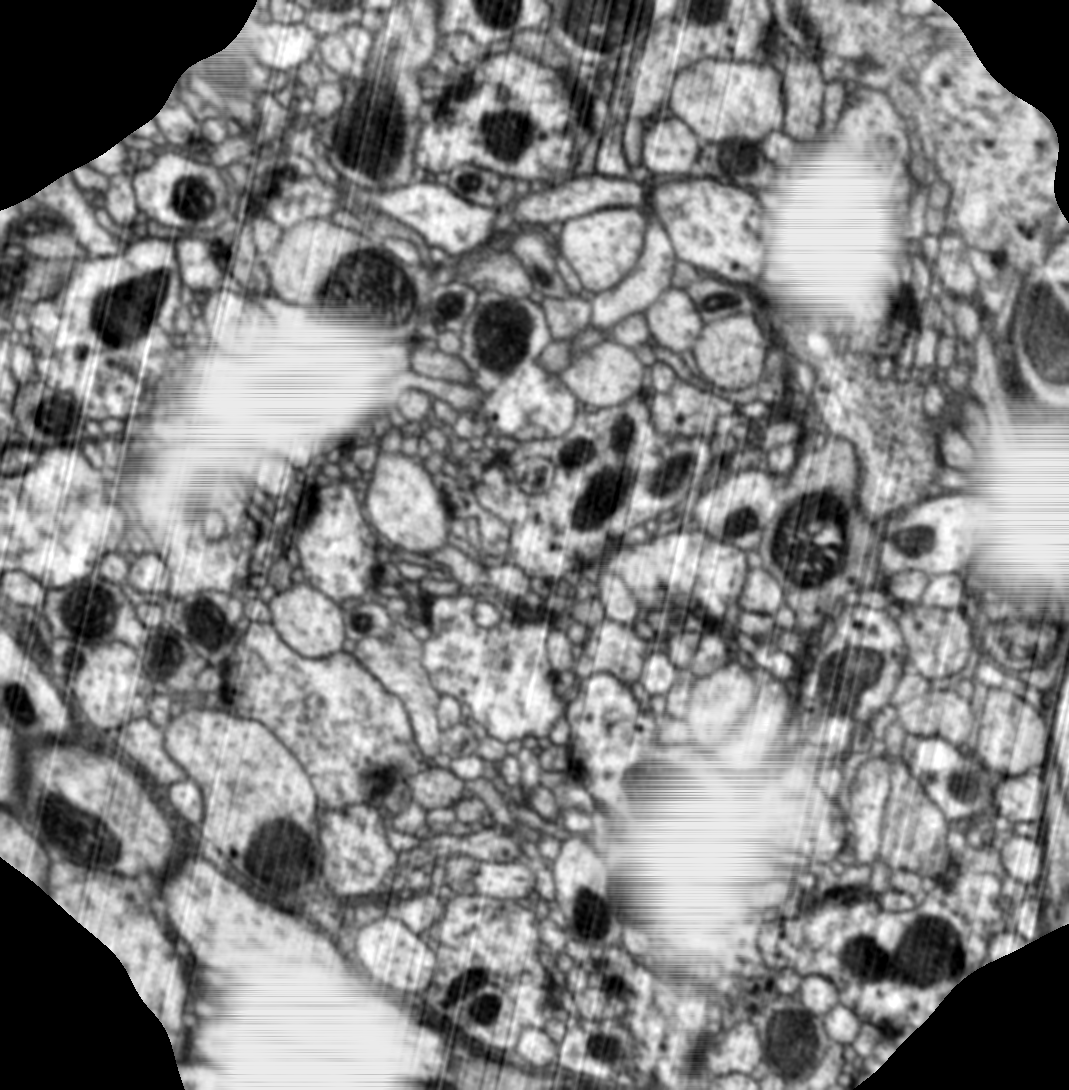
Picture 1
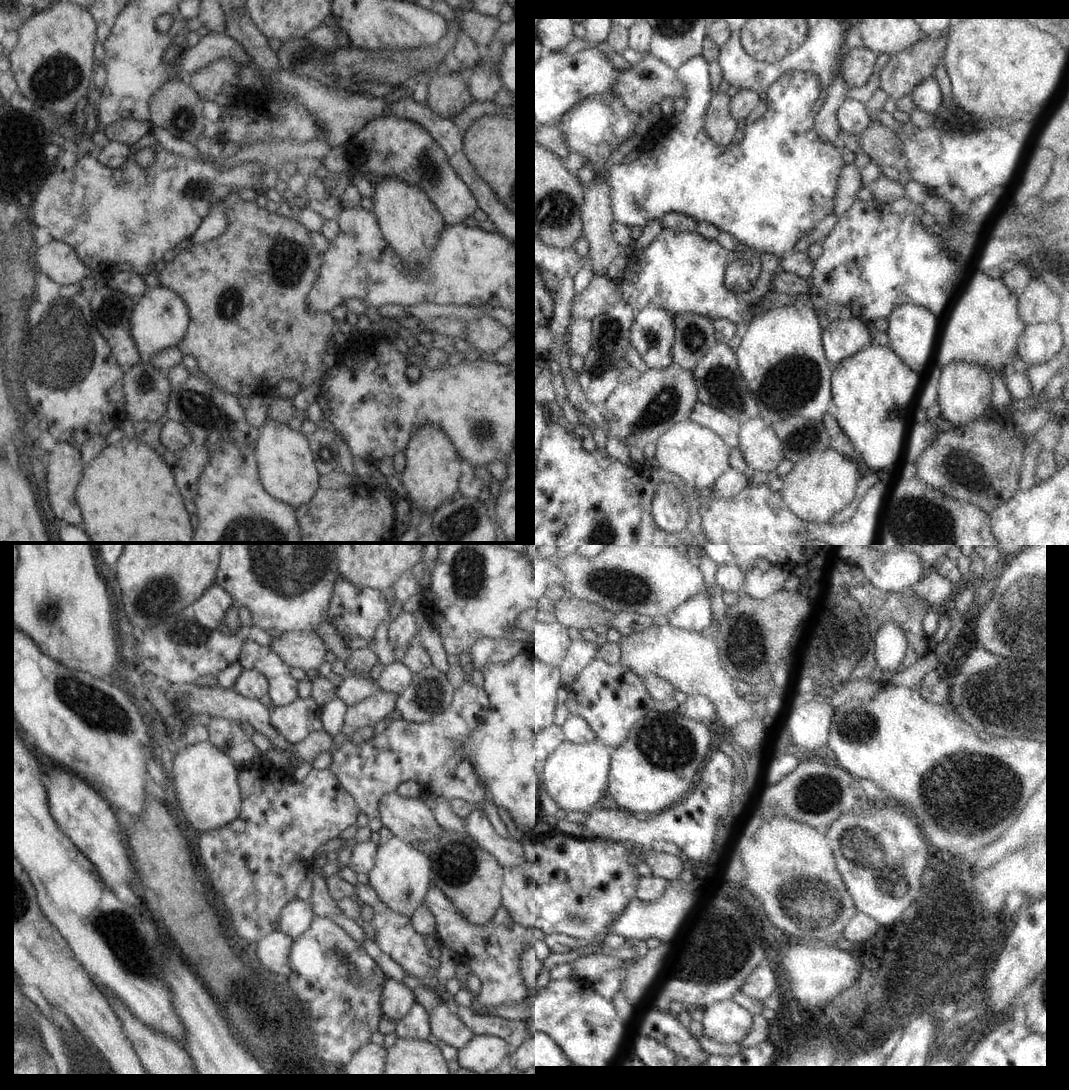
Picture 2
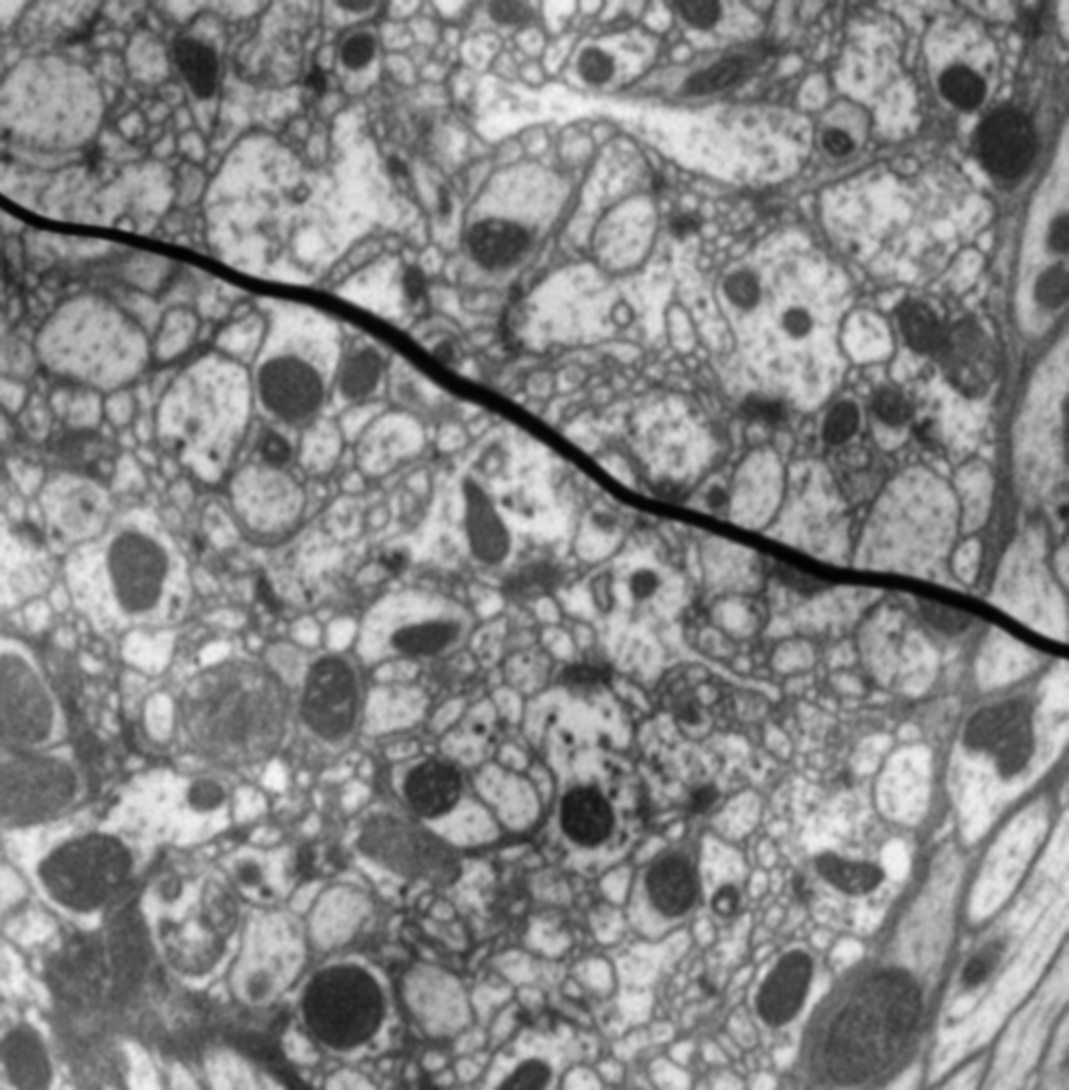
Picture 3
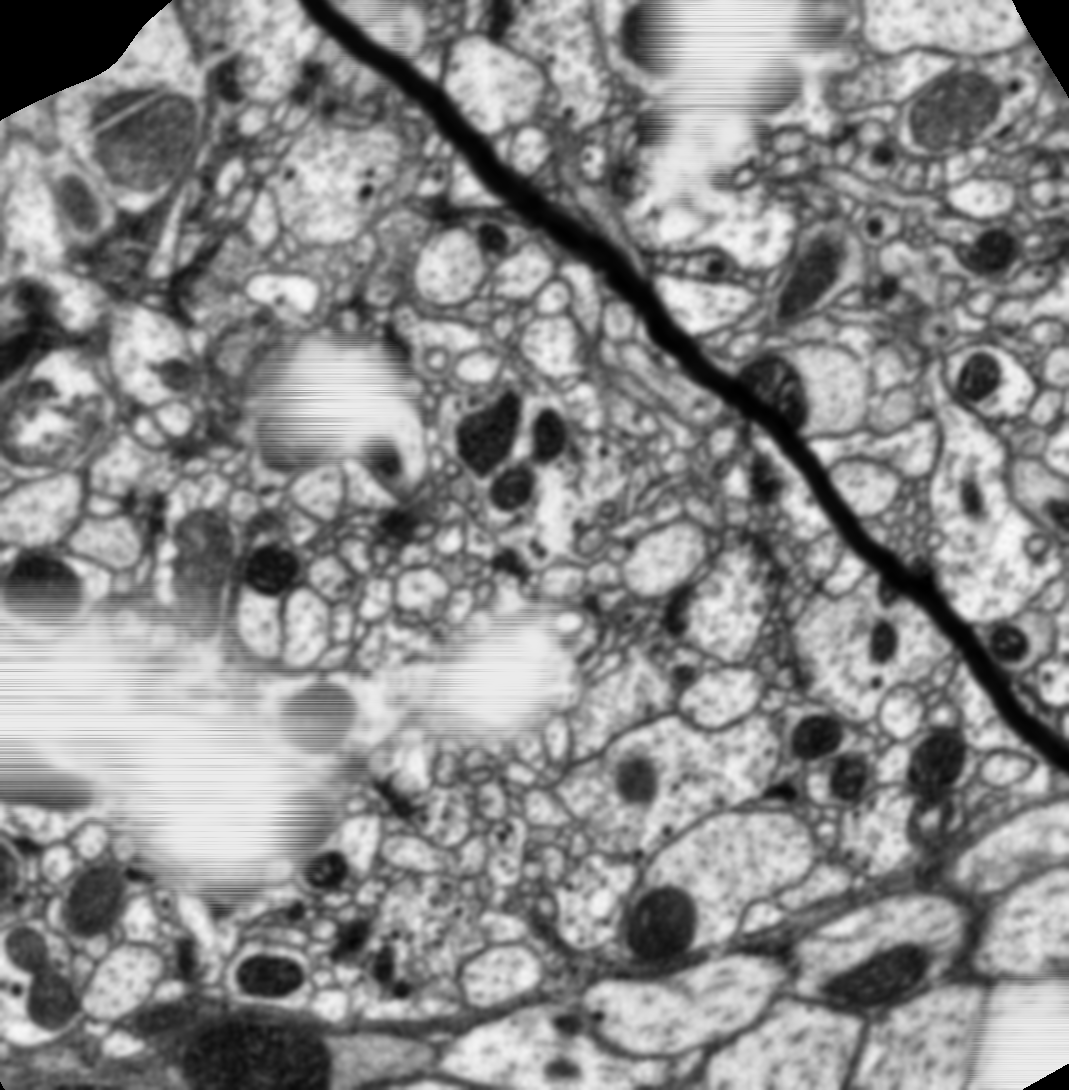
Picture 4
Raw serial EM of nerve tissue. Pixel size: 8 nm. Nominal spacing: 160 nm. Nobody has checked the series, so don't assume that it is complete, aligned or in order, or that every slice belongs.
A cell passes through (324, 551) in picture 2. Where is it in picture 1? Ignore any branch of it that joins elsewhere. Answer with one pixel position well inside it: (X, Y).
(352, 738)

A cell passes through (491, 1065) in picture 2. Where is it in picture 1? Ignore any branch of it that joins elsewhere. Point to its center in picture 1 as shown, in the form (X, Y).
(739, 1053)

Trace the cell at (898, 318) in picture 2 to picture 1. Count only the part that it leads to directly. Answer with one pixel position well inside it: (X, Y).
(670, 147)

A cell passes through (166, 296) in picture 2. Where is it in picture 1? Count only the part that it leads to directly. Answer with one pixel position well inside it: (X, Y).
(149, 573)

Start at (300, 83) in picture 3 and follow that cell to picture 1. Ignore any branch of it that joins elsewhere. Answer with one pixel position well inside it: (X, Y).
(489, 3)

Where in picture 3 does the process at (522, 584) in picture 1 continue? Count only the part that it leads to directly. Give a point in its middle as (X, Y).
(603, 531)

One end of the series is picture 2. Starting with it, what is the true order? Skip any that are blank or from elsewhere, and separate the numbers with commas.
2, 3, 4, 1

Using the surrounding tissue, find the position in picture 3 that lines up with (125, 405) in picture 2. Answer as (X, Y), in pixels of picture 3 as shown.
(914, 423)

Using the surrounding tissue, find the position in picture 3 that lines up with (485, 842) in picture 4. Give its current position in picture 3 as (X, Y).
(778, 727)

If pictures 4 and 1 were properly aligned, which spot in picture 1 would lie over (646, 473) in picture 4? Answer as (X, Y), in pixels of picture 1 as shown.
(469, 455)

